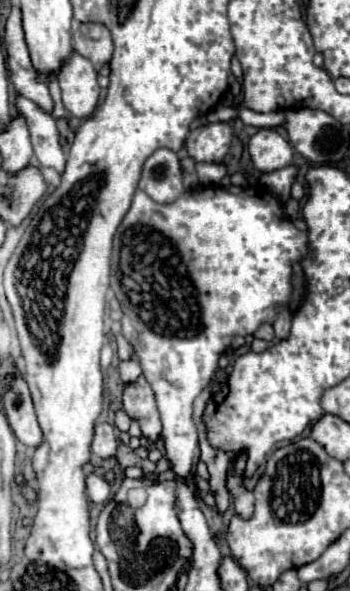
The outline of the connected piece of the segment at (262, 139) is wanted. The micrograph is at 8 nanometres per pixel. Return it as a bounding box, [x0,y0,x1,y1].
[249,128,291,172]

